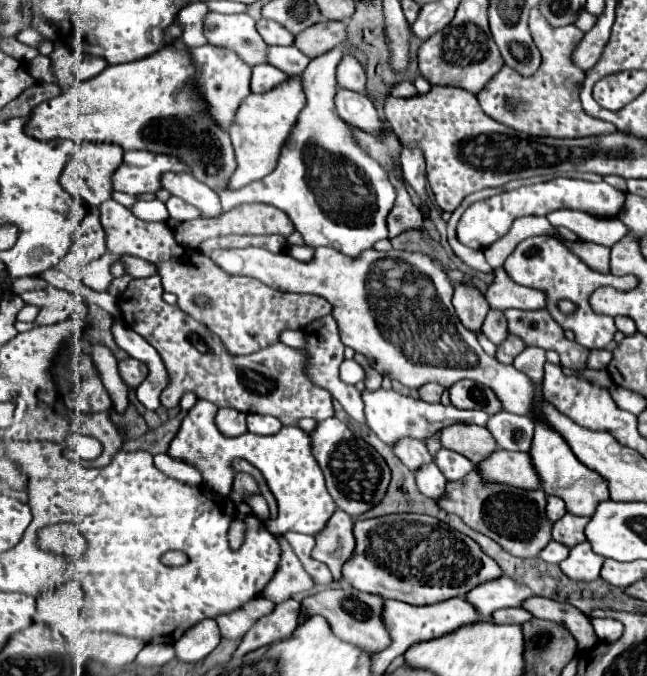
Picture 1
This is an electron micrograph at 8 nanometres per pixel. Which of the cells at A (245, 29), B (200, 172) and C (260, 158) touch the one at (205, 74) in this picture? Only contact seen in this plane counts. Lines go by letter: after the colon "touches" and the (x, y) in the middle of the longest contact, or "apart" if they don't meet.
A: touches (232, 51)
B: touches (212, 118)
C: touches (237, 109)

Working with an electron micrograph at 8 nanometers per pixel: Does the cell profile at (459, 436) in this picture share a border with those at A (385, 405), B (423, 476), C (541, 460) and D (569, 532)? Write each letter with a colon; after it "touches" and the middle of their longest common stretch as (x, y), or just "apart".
A: touches (460, 422)
B: apart
C: apart
D: apart

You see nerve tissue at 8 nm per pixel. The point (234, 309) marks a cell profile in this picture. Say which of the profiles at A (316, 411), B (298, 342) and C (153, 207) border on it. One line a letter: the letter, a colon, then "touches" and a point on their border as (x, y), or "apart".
A: touches (219, 337)
B: touches (288, 329)
C: touches (144, 220)

